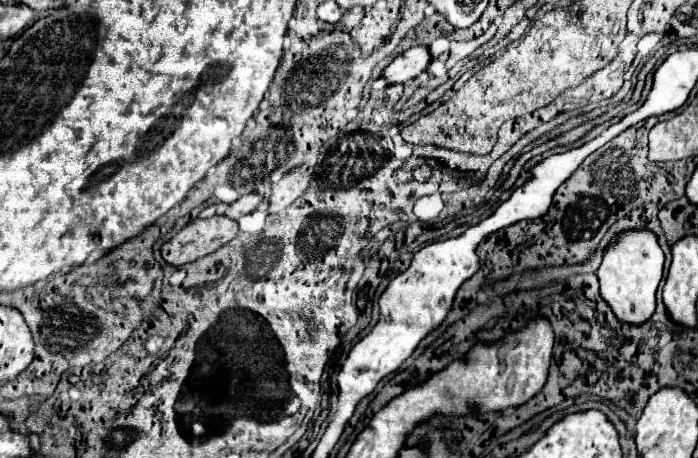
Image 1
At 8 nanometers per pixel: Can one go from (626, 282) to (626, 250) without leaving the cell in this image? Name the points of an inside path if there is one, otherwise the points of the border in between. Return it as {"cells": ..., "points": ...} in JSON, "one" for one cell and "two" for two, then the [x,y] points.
{"cells":"one","points":[[624,266]]}

